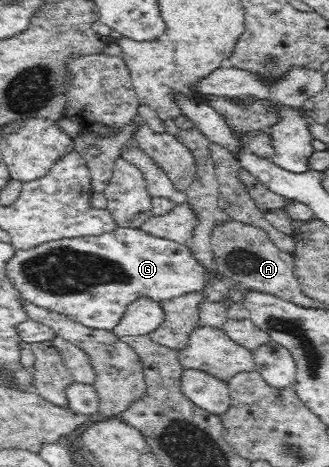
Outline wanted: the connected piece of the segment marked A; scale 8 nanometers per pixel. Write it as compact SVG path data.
M236 220L223 222L212 229L210 245L214 253L214 267L220 274L247 289L273 294L297 306L312 305L311 299L301 290L295 274L294 254L281 252L262 228Z

